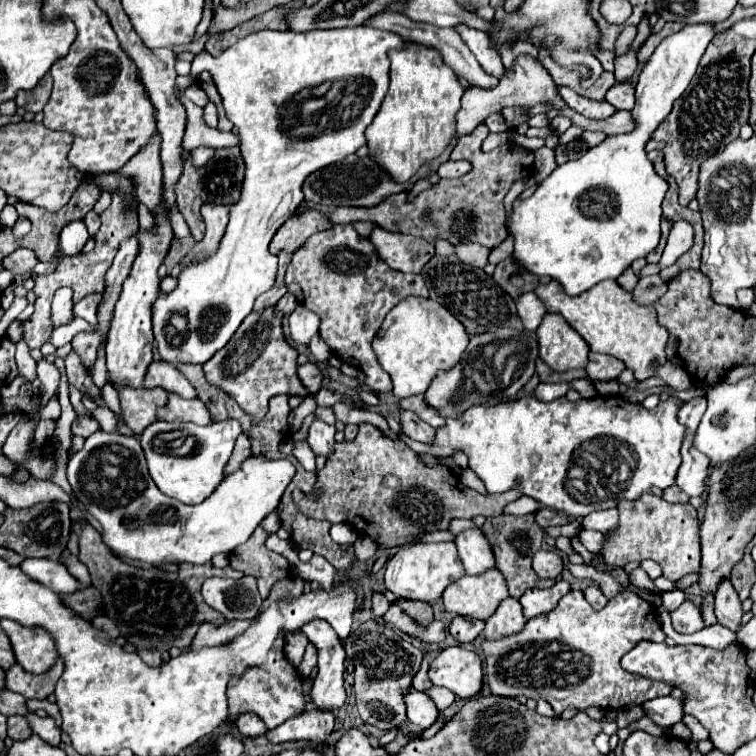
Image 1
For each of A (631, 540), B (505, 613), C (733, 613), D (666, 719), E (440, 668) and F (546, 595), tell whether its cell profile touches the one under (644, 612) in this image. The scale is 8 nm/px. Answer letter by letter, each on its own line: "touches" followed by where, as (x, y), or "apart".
A: apart
B: touches (507, 636)
C: apart
D: touches (655, 698)
E: touches (483, 669)
F: touches (554, 608)

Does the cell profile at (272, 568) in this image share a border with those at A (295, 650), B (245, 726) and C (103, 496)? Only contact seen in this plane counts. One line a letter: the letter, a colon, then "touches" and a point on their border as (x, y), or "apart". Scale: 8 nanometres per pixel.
A: apart
B: apart
C: touches (245, 541)

